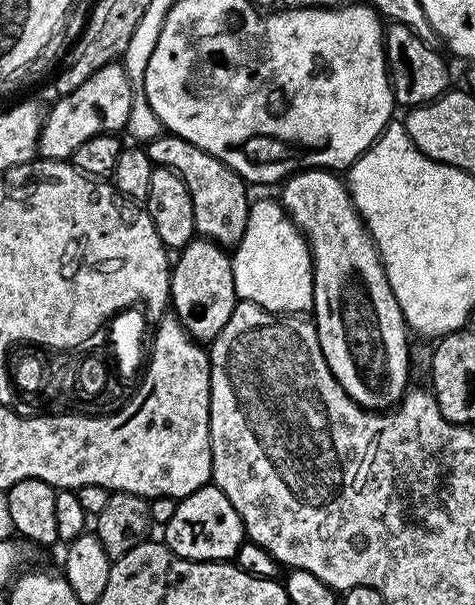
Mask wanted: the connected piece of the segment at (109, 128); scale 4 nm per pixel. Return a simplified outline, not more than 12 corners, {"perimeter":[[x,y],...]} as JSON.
{"perimeter":[[108,63],[43,115],[37,155],[72,160],[126,130],[131,81]]}

